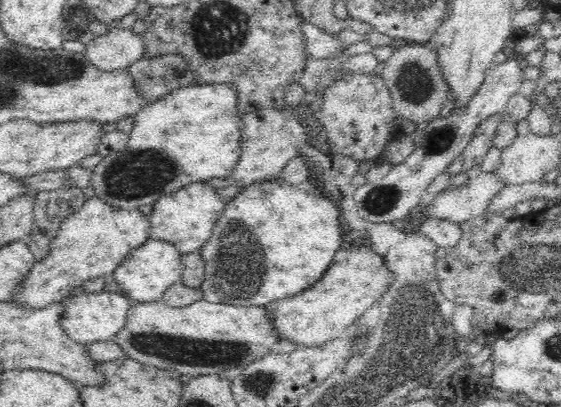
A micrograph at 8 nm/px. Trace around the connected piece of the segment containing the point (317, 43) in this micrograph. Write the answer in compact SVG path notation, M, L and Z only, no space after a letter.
M302 20L302 30L306 40L306 52L316 59L331 57L343 45L365 42L365 35L346 29L331 34L307 20Z

